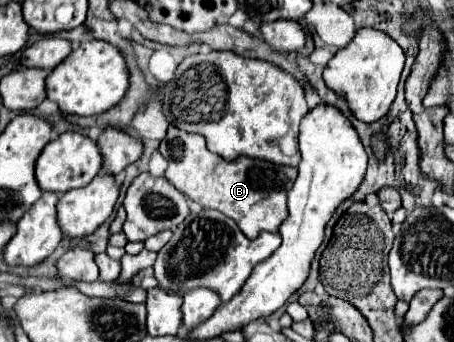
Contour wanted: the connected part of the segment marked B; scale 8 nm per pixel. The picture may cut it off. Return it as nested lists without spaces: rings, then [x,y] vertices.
[[[169,126],[167,136],[161,140],[159,152],[169,162],[165,178],[173,186],[199,202],[203,208],[213,208],[233,218],[247,238],[257,238],[261,230],[277,232],[287,216],[287,190],[297,178],[297,170],[291,166],[277,166],[267,160],[255,160],[239,156],[235,160],[225,160],[219,154],[207,150],[205,138],[201,134],[191,134]]]

